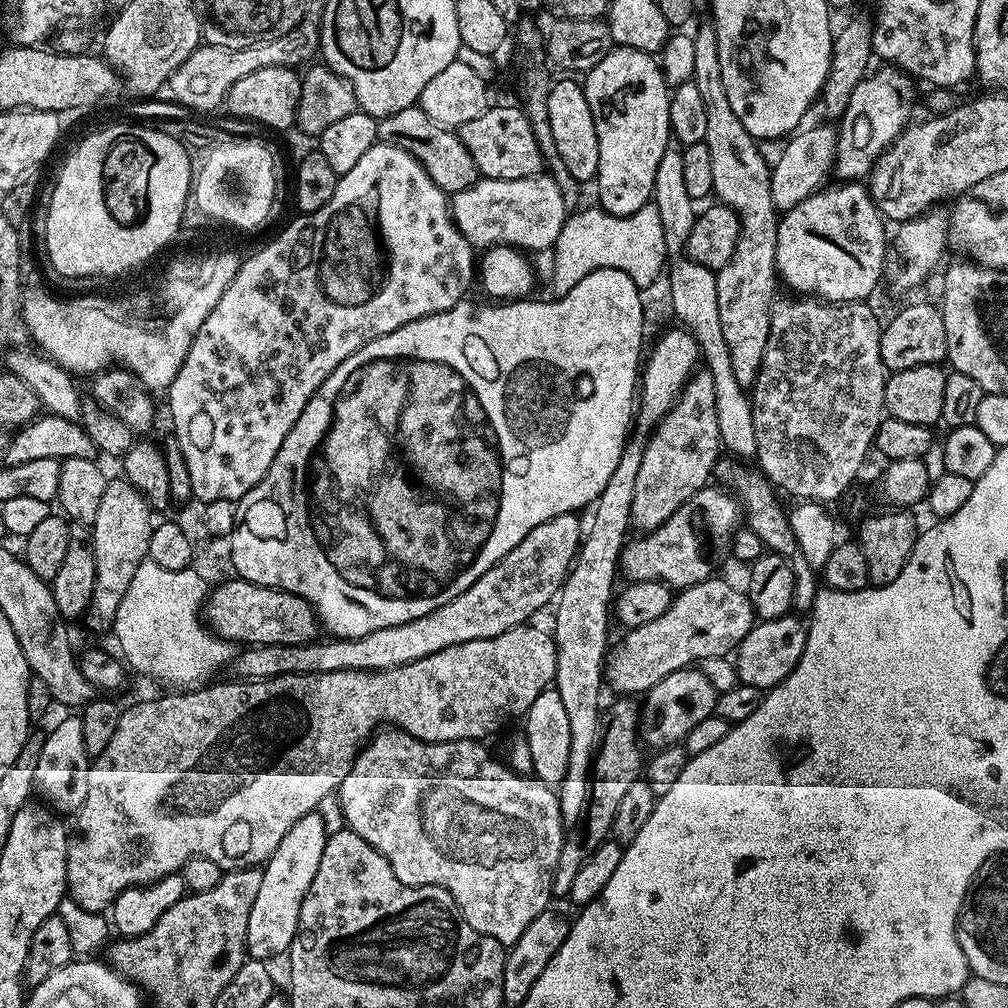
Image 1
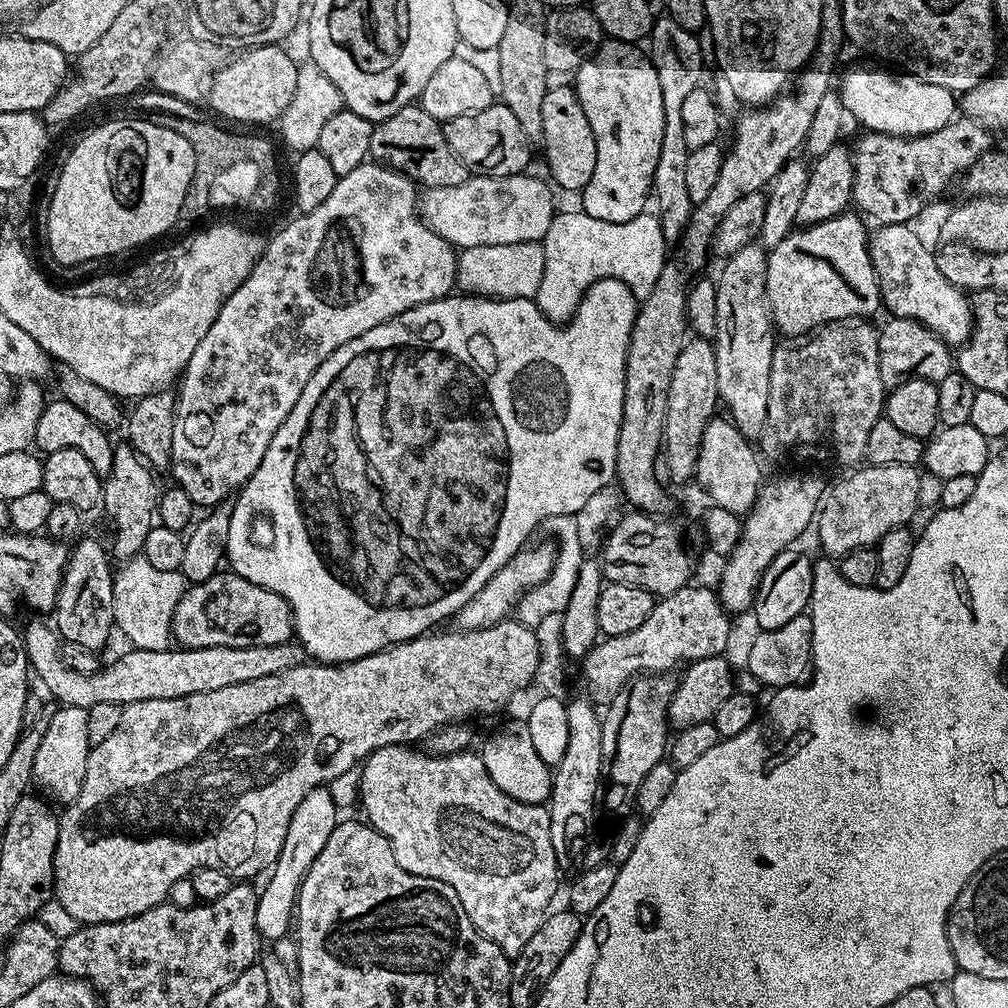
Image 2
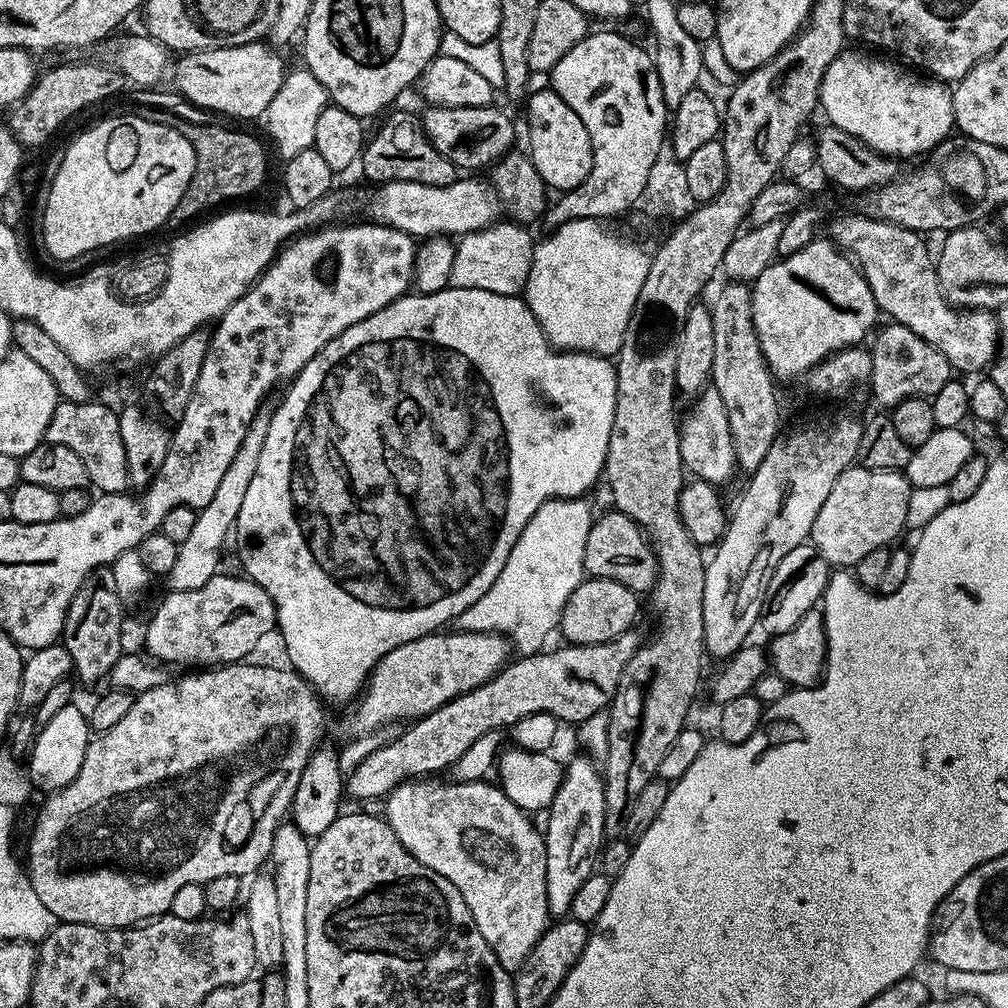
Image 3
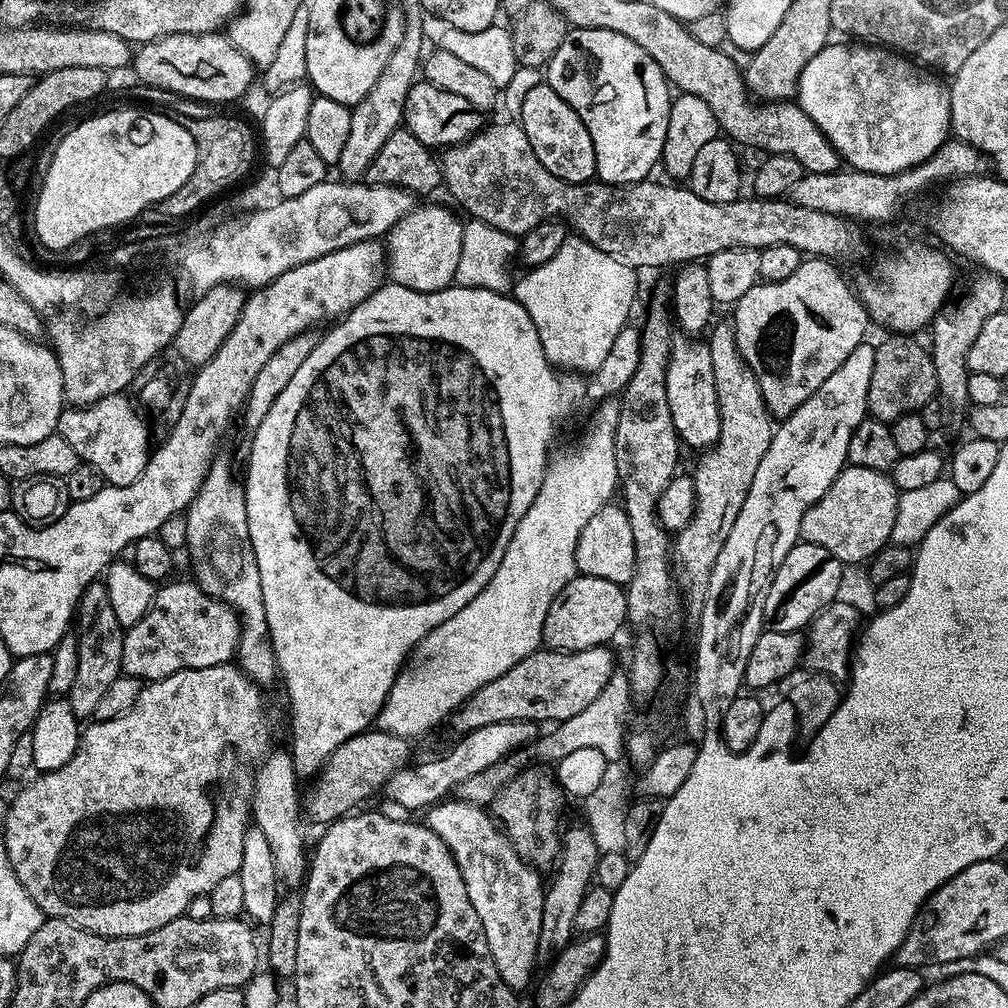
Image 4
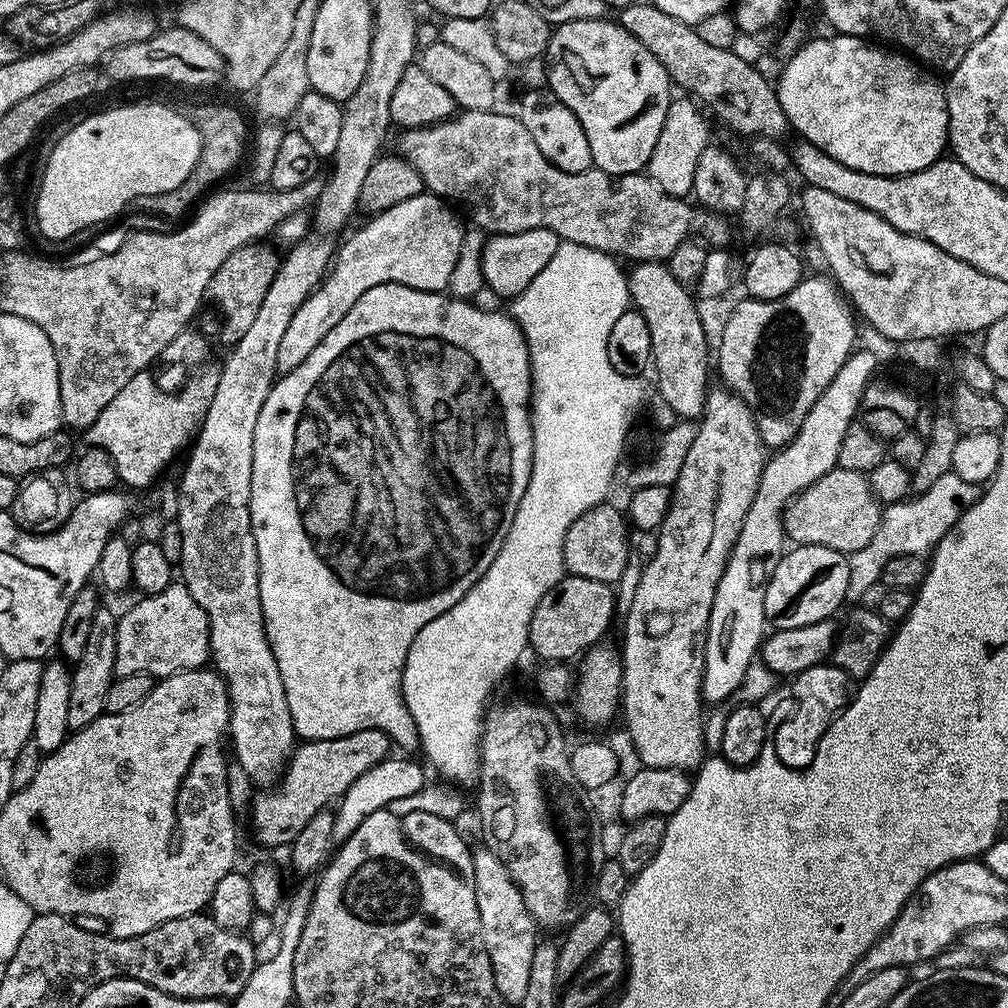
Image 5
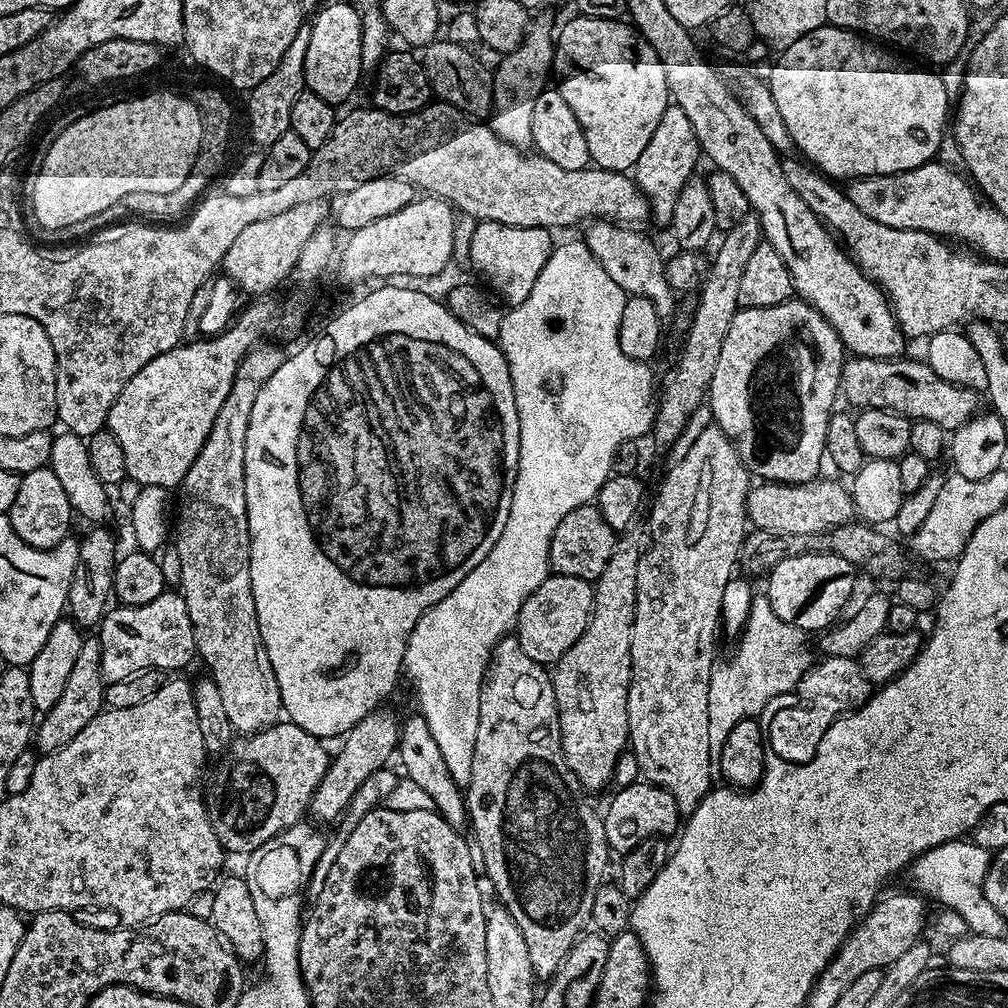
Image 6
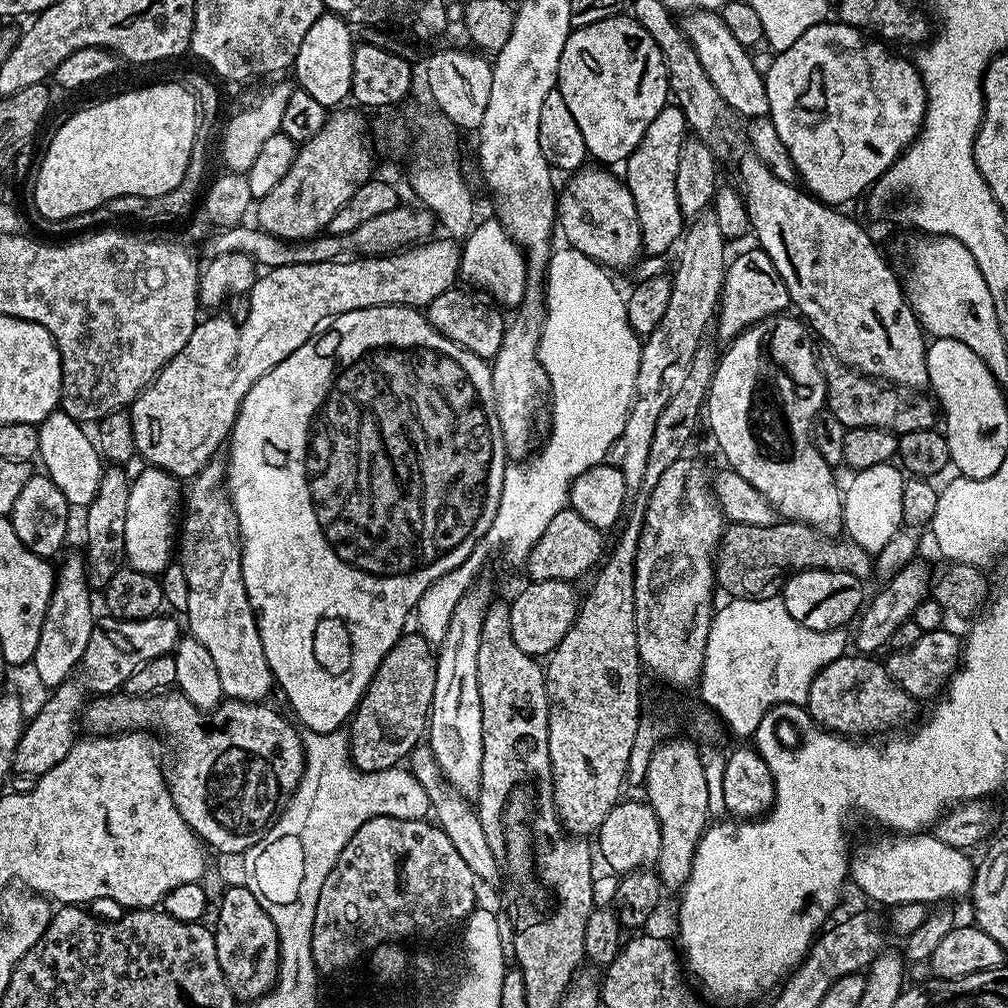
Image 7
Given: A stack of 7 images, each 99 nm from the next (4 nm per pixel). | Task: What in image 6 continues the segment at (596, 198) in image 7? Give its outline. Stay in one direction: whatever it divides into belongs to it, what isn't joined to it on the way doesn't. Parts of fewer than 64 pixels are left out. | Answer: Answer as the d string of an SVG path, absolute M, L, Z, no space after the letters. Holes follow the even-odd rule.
M593 220L584 230L583 243L588 245L590 254L594 254L602 270L606 270L606 274L610 274L610 278L618 282L620 289L628 296L650 298L650 302L654 302L654 310L658 310L660 317L668 318L676 308L676 300L672 297L675 295L670 282L666 282L665 257L660 256L655 242L650 237L643 236L640 233L643 231L635 227L617 224L610 220Z

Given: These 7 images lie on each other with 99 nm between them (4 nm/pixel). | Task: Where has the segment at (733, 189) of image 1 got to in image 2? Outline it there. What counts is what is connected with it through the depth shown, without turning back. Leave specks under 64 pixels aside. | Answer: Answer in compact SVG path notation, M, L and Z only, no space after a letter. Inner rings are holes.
M753 242L742 246L738 254L727 257L723 261L724 269L720 277L715 277L717 290L717 330L714 337L716 361L718 362L718 394L720 404L728 407L727 415L738 431L751 442L759 441L764 435L766 426L766 406L770 406L770 366L778 344L772 337L774 325L772 312L768 308L768 295L766 294L766 266L768 265L768 252L763 244Z

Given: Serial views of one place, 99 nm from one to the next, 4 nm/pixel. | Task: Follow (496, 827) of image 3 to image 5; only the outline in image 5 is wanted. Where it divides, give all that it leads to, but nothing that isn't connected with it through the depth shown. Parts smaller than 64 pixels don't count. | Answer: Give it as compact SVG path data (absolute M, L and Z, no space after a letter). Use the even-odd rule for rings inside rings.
M480 846L480 849L477 847L472 854L472 865L478 914L482 918L482 934L490 966L494 970L494 986L498 986L498 994L502 994L508 1005L519 1006L522 998L526 998L530 961L534 958L534 950L538 943L538 935L536 936L538 925L526 910L526 902L522 902L518 886L494 853L488 851L487 847Z

